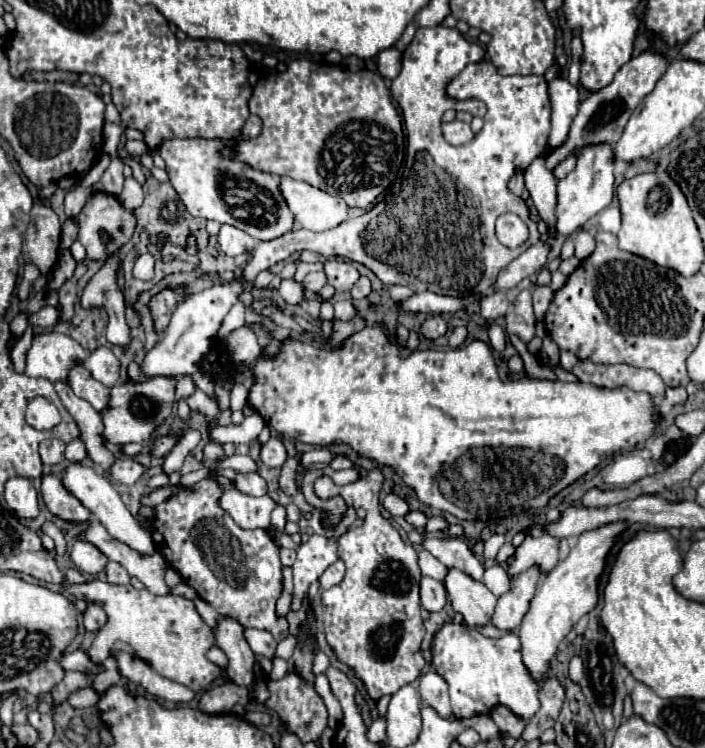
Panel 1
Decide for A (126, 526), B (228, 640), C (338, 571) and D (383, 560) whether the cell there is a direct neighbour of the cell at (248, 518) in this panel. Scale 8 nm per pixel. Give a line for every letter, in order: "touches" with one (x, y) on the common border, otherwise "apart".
A: apart
B: apart
C: apart
D: apart

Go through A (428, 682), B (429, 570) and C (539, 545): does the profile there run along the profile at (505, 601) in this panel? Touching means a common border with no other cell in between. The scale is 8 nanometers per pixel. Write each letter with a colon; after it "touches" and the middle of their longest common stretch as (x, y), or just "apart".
A: apart
B: apart
C: touches (528, 568)

